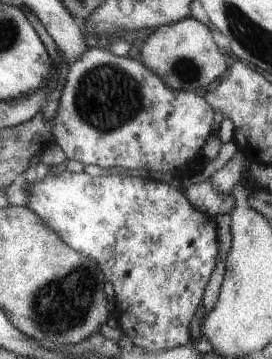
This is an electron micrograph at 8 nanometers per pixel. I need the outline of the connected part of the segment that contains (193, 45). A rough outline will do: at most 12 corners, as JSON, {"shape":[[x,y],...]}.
{"shape":[[186,17],[137,53],[170,88],[196,91],[228,68],[212,32]]}

